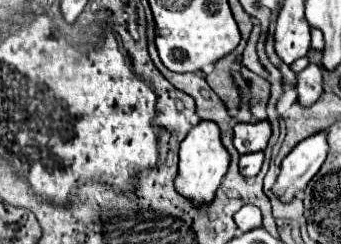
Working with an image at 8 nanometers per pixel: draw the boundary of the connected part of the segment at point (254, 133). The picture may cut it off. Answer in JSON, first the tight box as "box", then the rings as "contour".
{"box":[234,120,272,154],"contour":[[[270,120],[260,122],[240,122],[234,126],[234,146],[240,154],[264,150],[272,136]]]}

